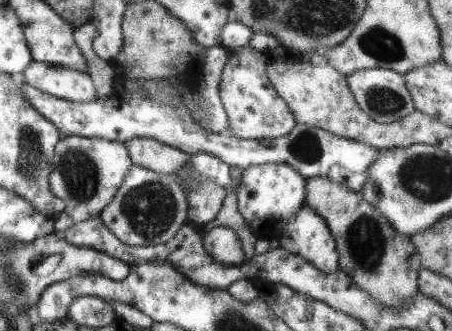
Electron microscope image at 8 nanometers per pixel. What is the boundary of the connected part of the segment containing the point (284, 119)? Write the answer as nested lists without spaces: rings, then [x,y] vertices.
[[[249,46],[228,49],[228,61],[222,71],[220,98],[228,113],[228,127],[223,131],[244,140],[263,140],[287,135],[295,126],[296,119],[287,102],[278,94],[267,75],[269,57]]]

